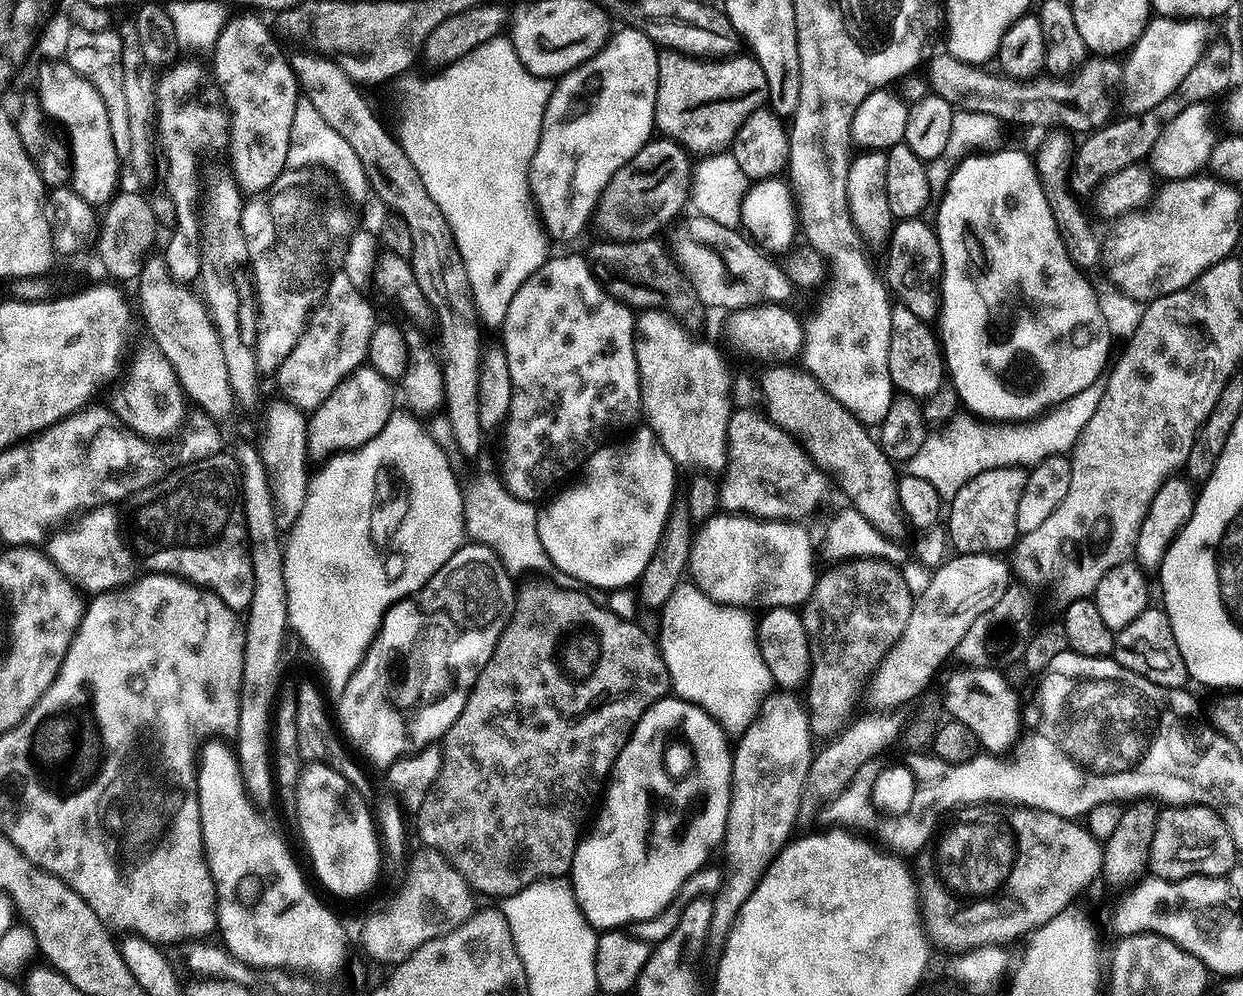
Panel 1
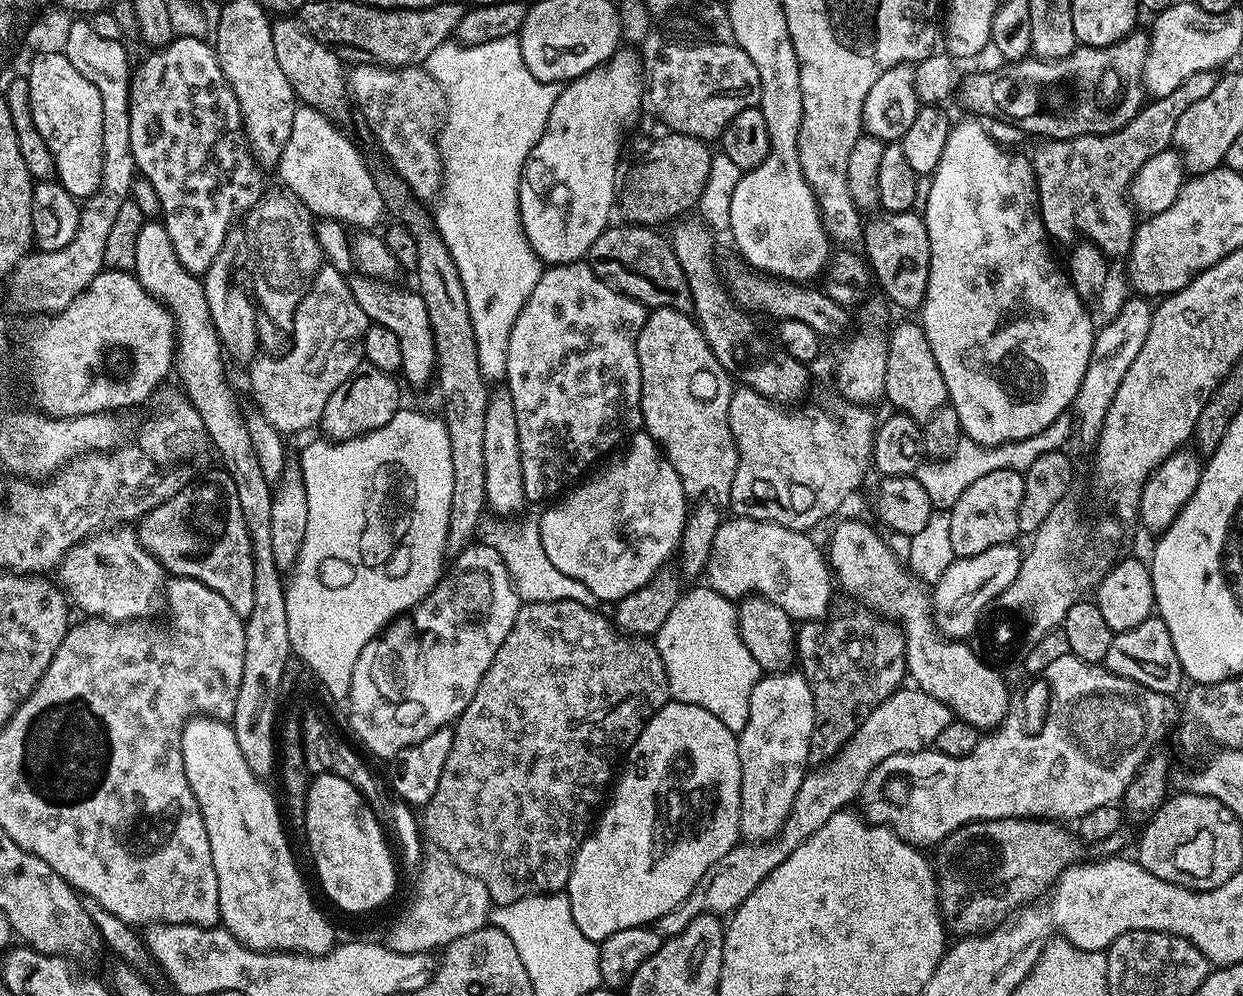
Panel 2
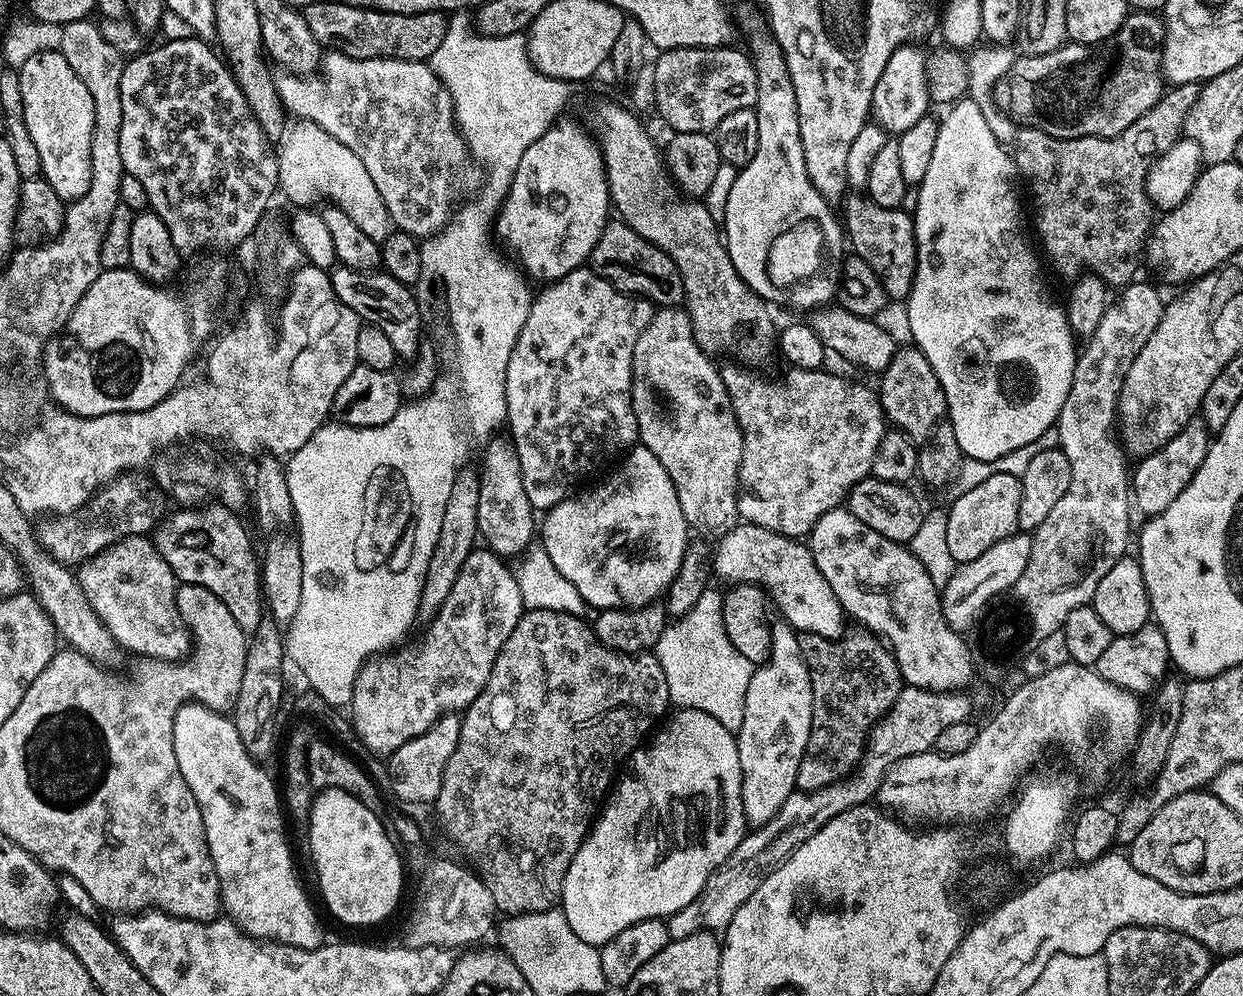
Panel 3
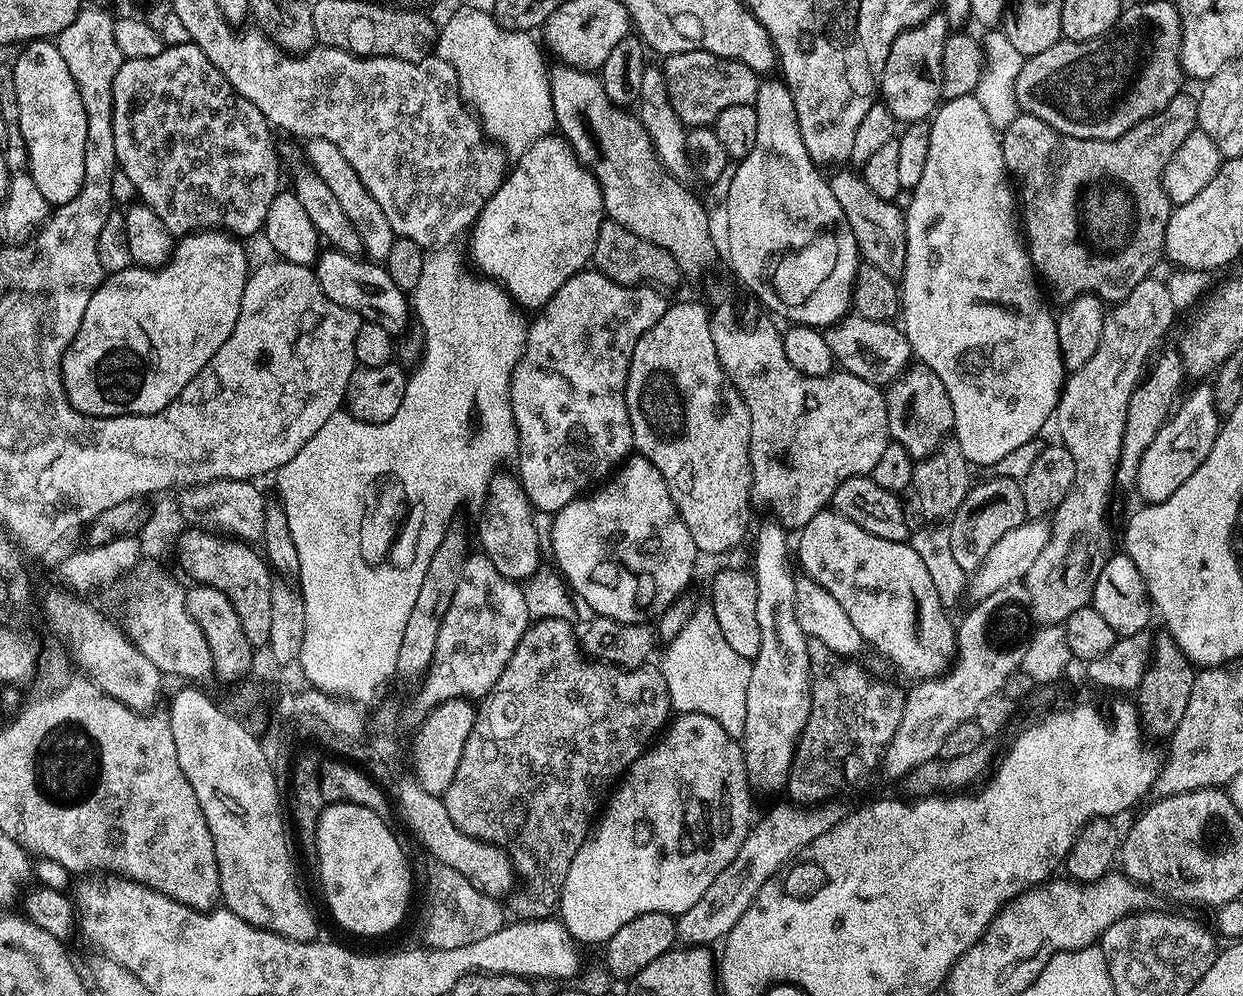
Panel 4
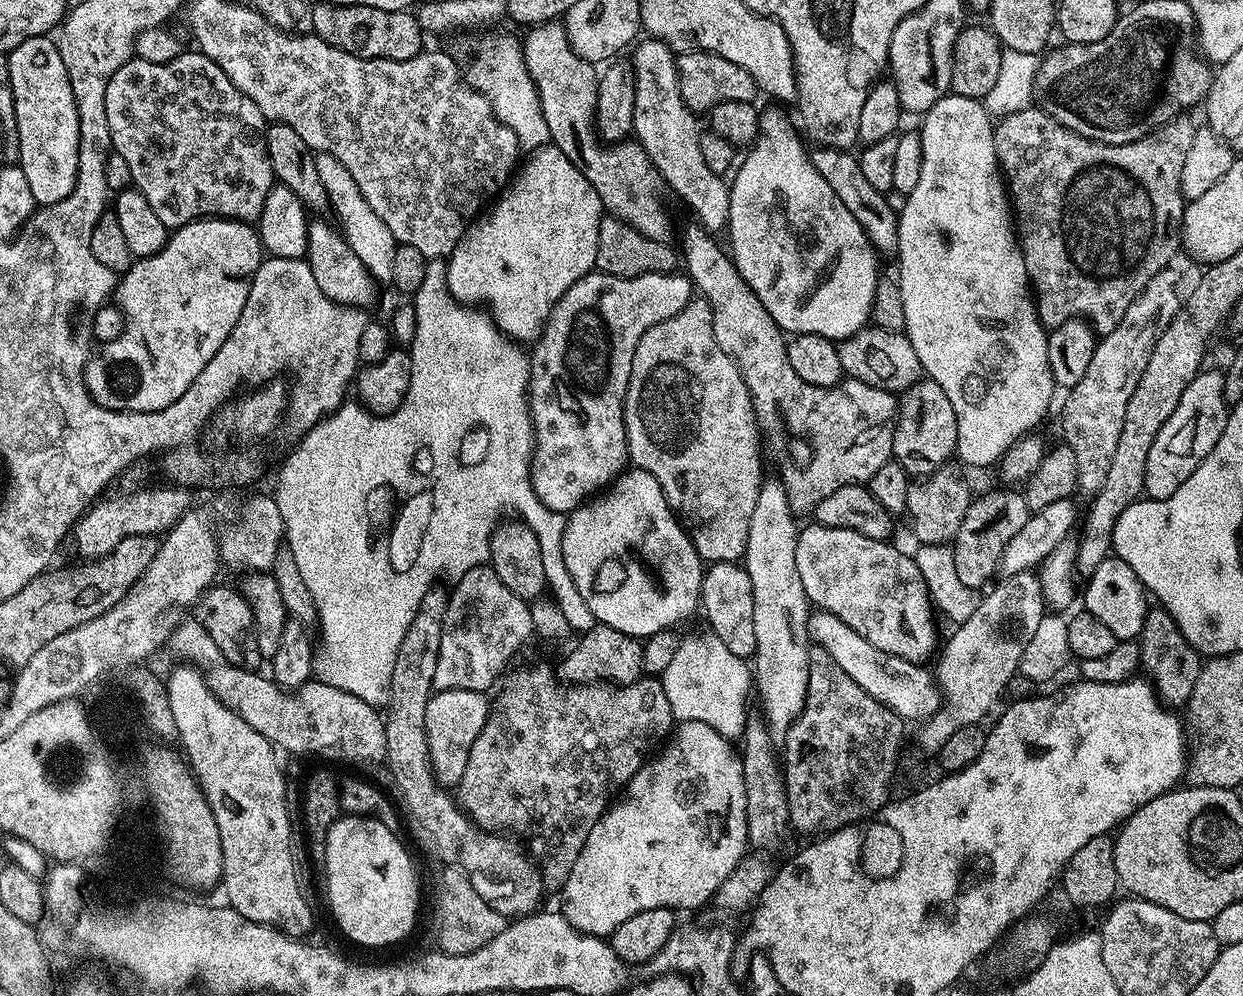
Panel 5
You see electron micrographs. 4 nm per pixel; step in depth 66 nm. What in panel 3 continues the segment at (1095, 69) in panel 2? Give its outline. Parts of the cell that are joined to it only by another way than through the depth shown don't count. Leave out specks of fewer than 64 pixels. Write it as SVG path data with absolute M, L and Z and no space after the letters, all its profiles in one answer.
M1132 10L1128 17L1122 22L1122 26L1110 37L1097 44L1074 44L1066 42L1058 50L1050 50L1050 54L1038 54L1037 56L1017 55L1012 61L1010 70L1002 74L999 83L996 84L996 104L1011 118L1013 122L1020 126L1037 128L1046 134L1058 137L1059 140L1069 140L1070 138L1082 138L1083 136L1117 136L1130 126L1130 122L1138 122L1146 110L1150 110L1159 102L1161 96L1166 91L1166 81L1164 73L1160 70L1160 52L1164 48L1164 22L1155 11L1152 10Z

